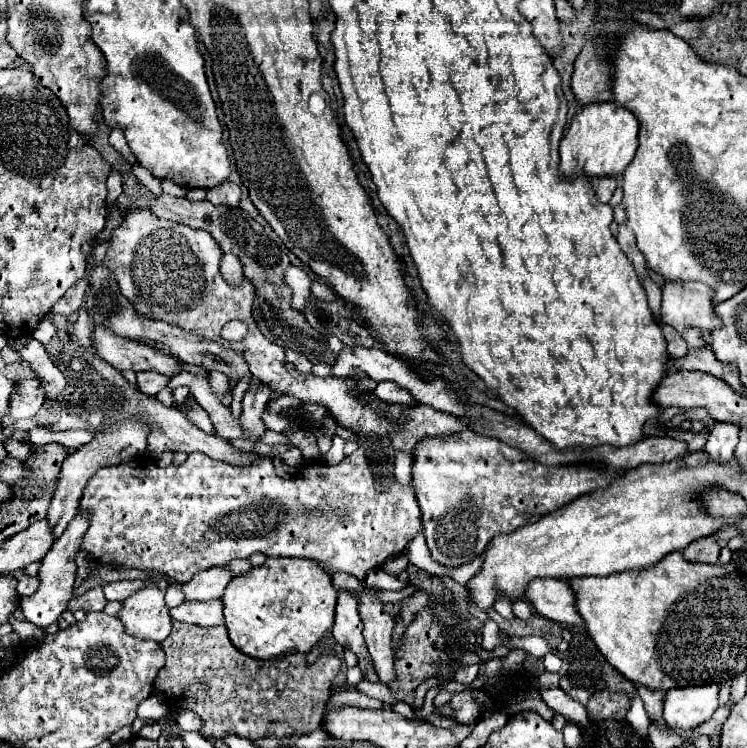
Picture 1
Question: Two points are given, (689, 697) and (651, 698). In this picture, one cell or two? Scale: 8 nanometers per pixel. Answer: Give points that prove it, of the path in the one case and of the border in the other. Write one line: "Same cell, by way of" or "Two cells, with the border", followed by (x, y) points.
Two cells, with the border (665, 693), (663, 707), (663, 719), (665, 720), (665, 725)

